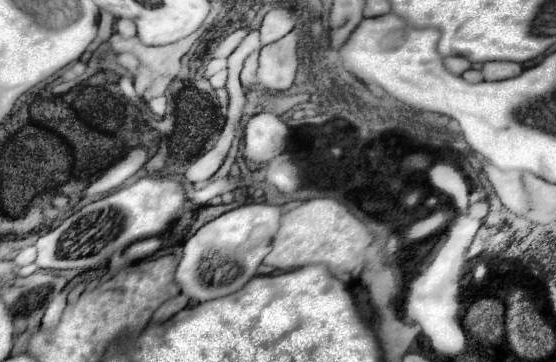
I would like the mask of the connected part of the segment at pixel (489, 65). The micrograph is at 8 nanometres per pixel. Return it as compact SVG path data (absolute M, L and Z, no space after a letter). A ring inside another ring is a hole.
M486 62L482 66L484 80L506 80L522 72L522 64L516 62Z

